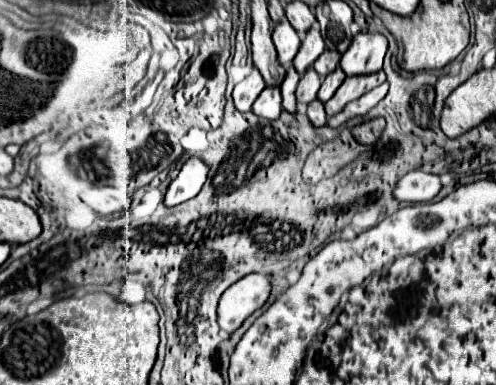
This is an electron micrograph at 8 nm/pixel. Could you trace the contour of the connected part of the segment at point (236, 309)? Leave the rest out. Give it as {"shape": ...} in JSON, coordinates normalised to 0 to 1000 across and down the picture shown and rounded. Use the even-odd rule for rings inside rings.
{"shape":[[[496,712],[472,732],[444,774],[440,842],[456,862],[472,862],[484,842],[520,800],[528,800],[544,769],[544,727],[532,712]]]}

